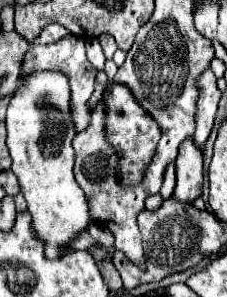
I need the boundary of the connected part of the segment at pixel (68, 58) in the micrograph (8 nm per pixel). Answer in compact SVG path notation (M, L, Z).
M67 35L55 43L49 43L49 45L31 45L29 51L25 53L25 59L23 59L23 73L21 73L21 79L29 73L35 73L35 71L61 71L69 77L69 89L71 89L71 101L69 105L73 105L73 125L75 125L75 131L83 131L89 127L89 113L91 113L91 107L89 107L89 97L93 93L93 87L95 87L95 77L97 77L97 69L89 63L89 59L85 57L85 39L83 37L75 37L75 35Z

